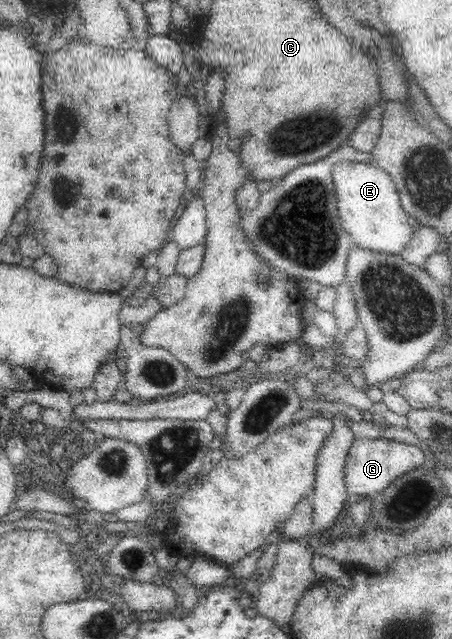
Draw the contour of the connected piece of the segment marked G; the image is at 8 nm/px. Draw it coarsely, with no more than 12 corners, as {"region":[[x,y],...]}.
{"region":[[353,439],[347,492],[370,497],[426,464],[424,449]]}

